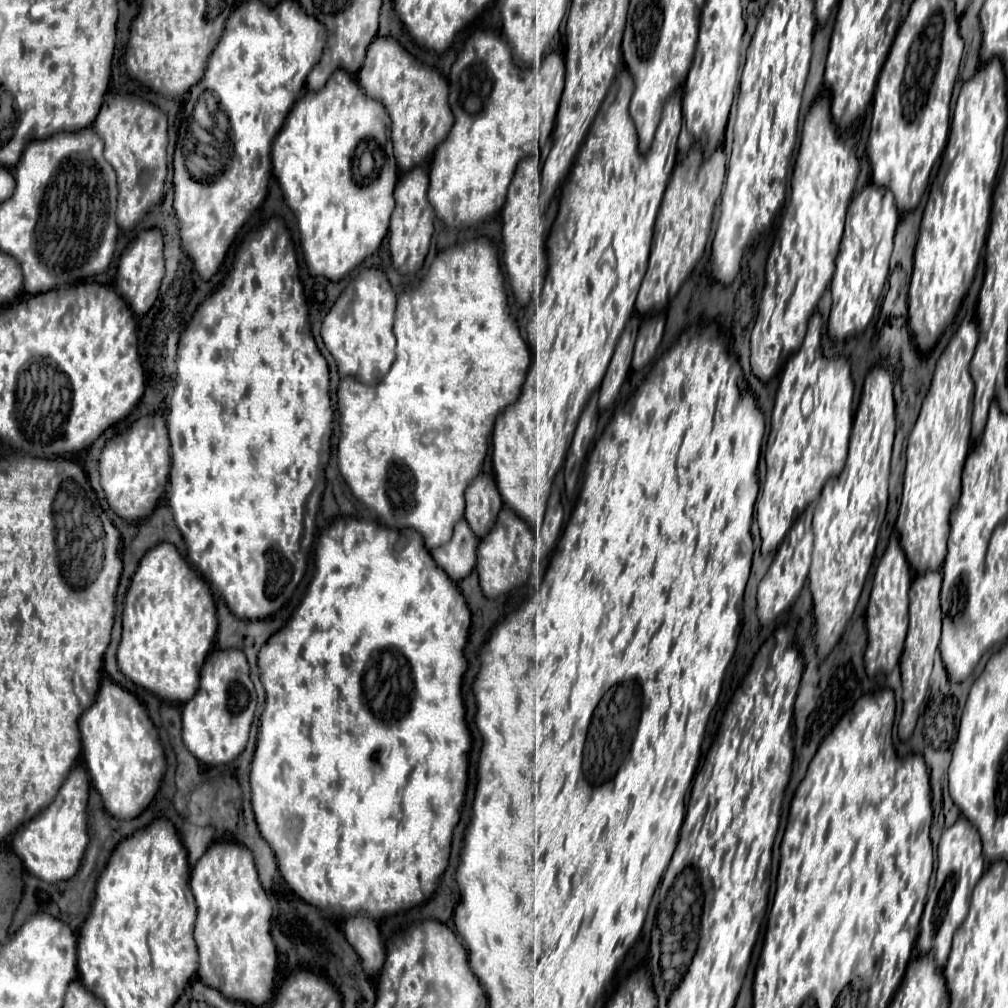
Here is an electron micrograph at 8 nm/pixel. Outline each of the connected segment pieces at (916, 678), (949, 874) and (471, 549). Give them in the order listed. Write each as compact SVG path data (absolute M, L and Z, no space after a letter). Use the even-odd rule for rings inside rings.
M941 570L925 572L915 576L909 588L909 632L905 640L905 650L901 656L901 678L903 678L903 716L899 722L899 736L907 740L915 728L919 708L927 694L929 674L933 668L933 654L941 636L941 606L939 606L939 590L941 590Z
M961 816L953 826L949 826L943 832L939 840L937 856L939 856L937 858L939 866L935 874L935 888L927 896L927 904L921 916L921 926L919 926L921 930L919 930L917 946L921 954L933 948L937 964L945 966L949 950L951 950L951 938L957 926L961 926L961 922L965 920L965 914L969 910L969 894L985 870L985 862L981 854L981 840L979 840L975 826L967 818Z
M459 520L453 526L453 536L447 544L437 546L431 554L433 560L453 578L459 582L475 568L475 554L477 554L477 536L471 532L465 520Z

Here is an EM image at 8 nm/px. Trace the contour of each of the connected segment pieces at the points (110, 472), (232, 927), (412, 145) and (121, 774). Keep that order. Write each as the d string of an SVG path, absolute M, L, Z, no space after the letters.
M147 414L133 422L117 438L107 440L101 452L101 488L115 514L133 522L147 518L165 492L169 466L169 436L161 414Z
M213 842L191 870L191 890L199 908L195 942L199 950L197 976L227 998L259 1006L275 988L277 952L271 938L271 902L257 878L249 848L237 842Z
M375 36L367 48L365 62L359 70L359 84L371 96L383 102L393 124L391 140L399 168L411 170L417 164L429 162L433 150L445 138L453 126L453 114L449 108L449 84L431 66L411 56L395 38Z
M103 678L91 706L79 716L83 762L91 784L115 818L133 818L153 800L165 774L165 754L147 708L123 686Z

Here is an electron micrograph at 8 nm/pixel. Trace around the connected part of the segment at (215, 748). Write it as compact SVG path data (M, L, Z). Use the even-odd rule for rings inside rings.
M213 650L199 674L195 696L183 704L183 742L189 752L207 766L219 766L235 760L249 736L257 706L257 694L249 678L247 658L241 650Z

